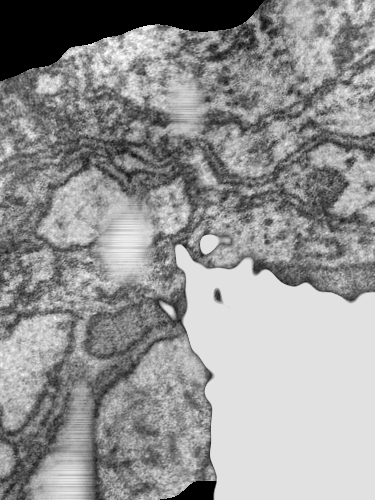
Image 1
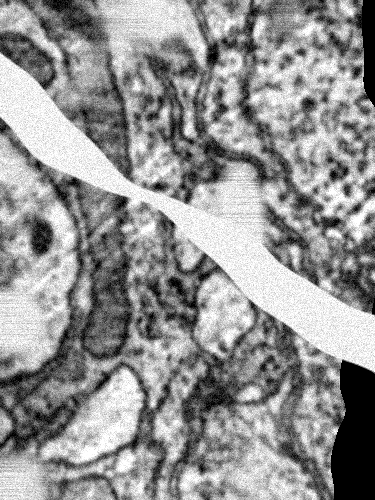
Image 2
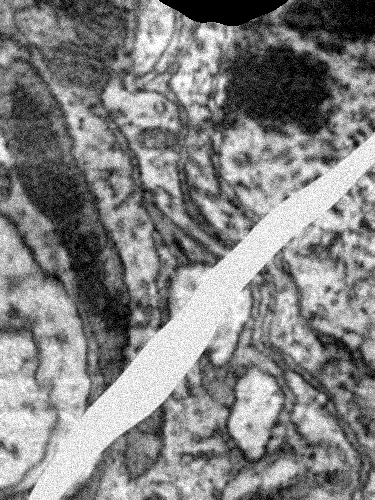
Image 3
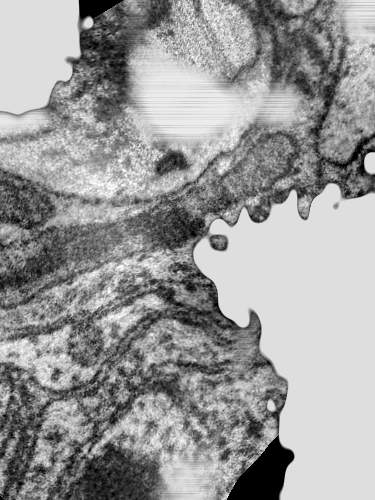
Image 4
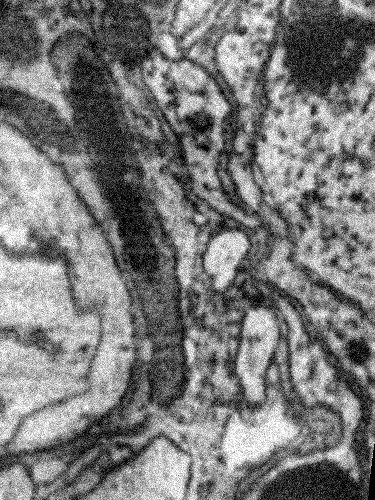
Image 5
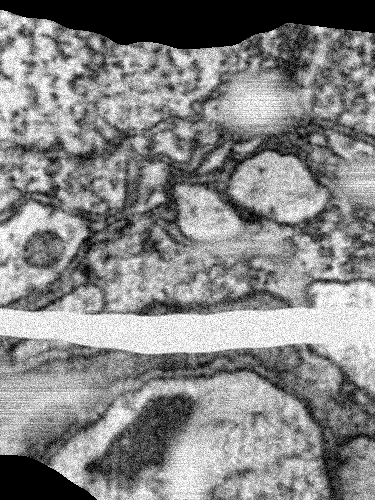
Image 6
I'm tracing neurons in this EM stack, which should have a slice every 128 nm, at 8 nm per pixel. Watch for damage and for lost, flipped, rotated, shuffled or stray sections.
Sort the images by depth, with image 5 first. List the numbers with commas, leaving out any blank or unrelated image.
5, 3, 4, 2, 1, 6

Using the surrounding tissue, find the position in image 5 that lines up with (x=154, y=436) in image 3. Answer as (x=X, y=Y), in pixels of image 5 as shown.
(x=168, y=365)

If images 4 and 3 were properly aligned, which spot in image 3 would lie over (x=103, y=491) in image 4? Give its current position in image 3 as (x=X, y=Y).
(x=264, y=73)

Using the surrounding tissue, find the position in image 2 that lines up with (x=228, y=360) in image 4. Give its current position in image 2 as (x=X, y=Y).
(x=266, y=155)

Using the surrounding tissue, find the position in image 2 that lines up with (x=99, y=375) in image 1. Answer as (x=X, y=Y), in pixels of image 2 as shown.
(x=58, y=346)

